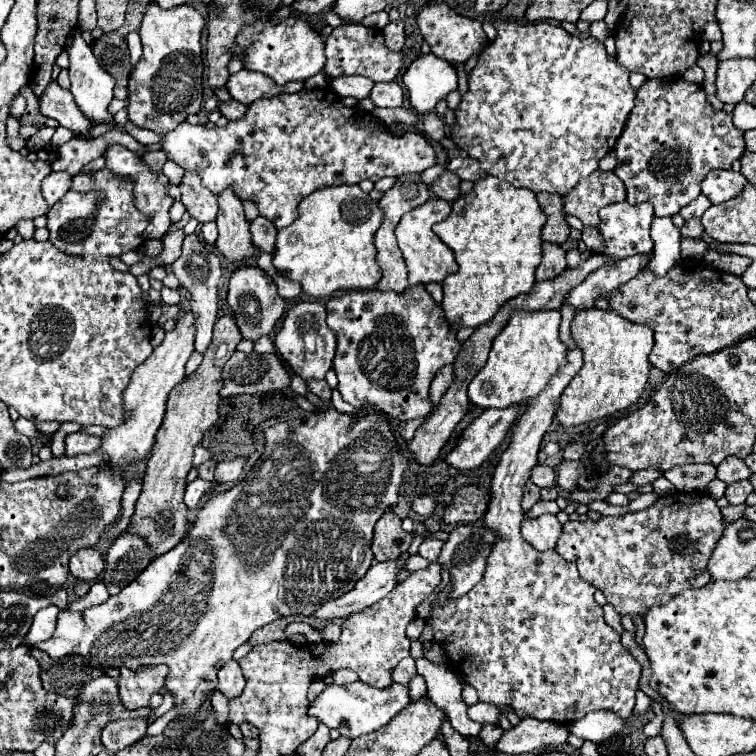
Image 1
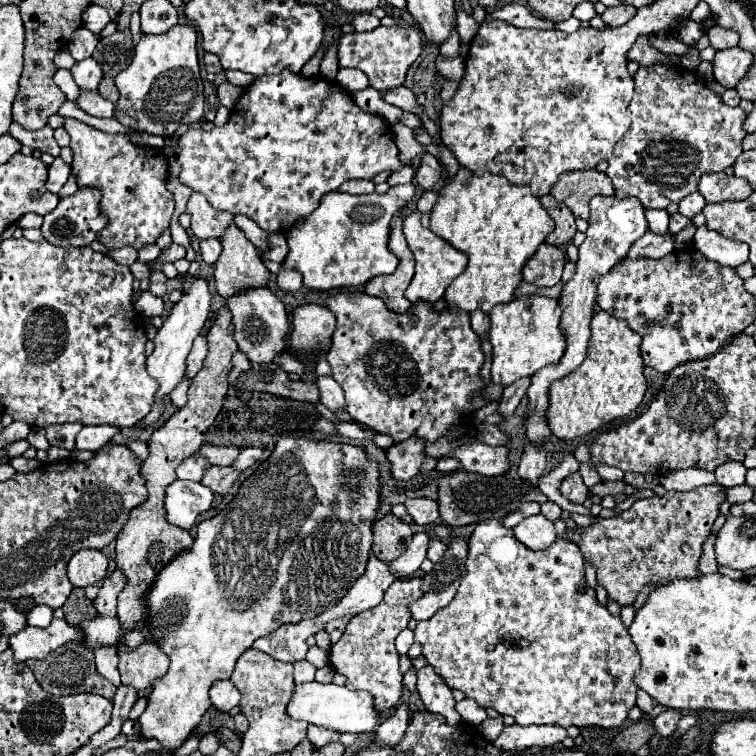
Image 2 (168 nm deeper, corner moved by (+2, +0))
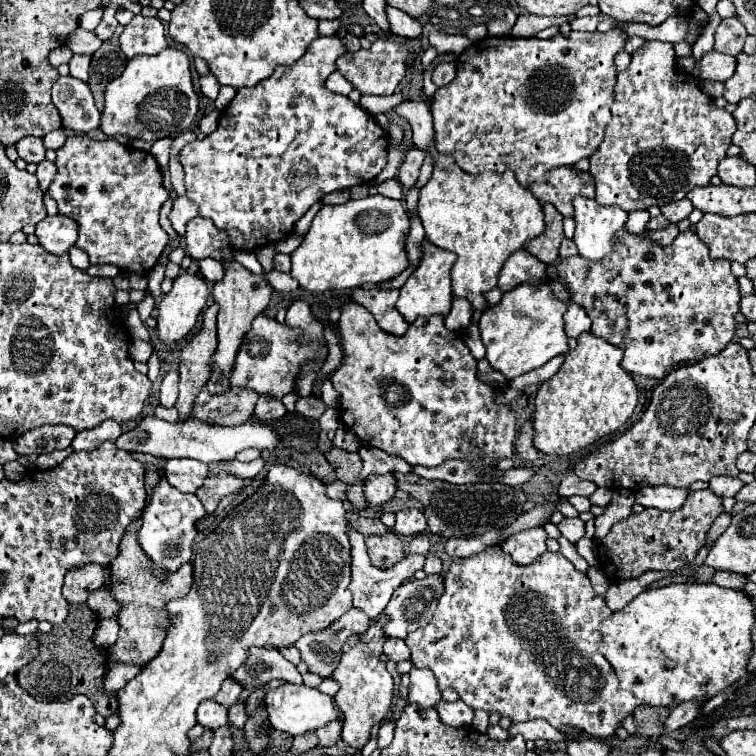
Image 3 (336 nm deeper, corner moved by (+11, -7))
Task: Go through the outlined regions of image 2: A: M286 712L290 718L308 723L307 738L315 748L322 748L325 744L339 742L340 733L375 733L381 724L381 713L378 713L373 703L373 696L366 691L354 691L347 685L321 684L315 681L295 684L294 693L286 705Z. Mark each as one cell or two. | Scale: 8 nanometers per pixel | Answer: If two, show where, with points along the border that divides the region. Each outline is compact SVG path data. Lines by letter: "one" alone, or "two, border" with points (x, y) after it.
A: two, border (309, 725), (328, 727), (339, 733)

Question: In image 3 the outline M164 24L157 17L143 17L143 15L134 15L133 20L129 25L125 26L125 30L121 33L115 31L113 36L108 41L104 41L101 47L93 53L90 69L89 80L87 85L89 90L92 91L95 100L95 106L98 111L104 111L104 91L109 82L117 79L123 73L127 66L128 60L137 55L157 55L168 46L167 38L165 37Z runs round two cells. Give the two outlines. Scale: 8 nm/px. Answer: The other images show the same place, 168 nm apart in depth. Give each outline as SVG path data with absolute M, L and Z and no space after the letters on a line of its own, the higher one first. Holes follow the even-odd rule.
M134 15L119 36L121 51L128 60L137 55L157 55L168 46L165 31L157 17Z
M121 29L115 31L108 41L104 41L91 58L87 85L100 112L104 111L105 88L109 82L117 79L127 66L128 58L121 51L119 36Z

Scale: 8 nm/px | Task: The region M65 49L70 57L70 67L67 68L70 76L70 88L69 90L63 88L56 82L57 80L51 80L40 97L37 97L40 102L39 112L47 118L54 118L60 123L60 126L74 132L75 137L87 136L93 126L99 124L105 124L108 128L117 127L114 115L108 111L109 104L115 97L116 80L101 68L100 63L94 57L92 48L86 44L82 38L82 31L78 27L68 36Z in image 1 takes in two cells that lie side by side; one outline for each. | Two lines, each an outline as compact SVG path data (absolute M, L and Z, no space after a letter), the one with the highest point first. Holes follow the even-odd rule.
M76 27L68 36L67 44L65 44L66 52L70 57L69 70L70 88L74 103L80 112L84 113L84 117L90 121L93 126L105 124L108 128L115 128L116 122L114 115L108 111L109 104L114 100L114 88L116 84L115 78L110 73L101 68L100 63L94 57L92 48L86 44L82 38L82 31Z
M51 80L40 97L37 97L40 102L39 112L47 118L54 118L60 126L74 132L75 137L87 136L93 128L92 124L74 103L72 92L60 86L56 81Z

